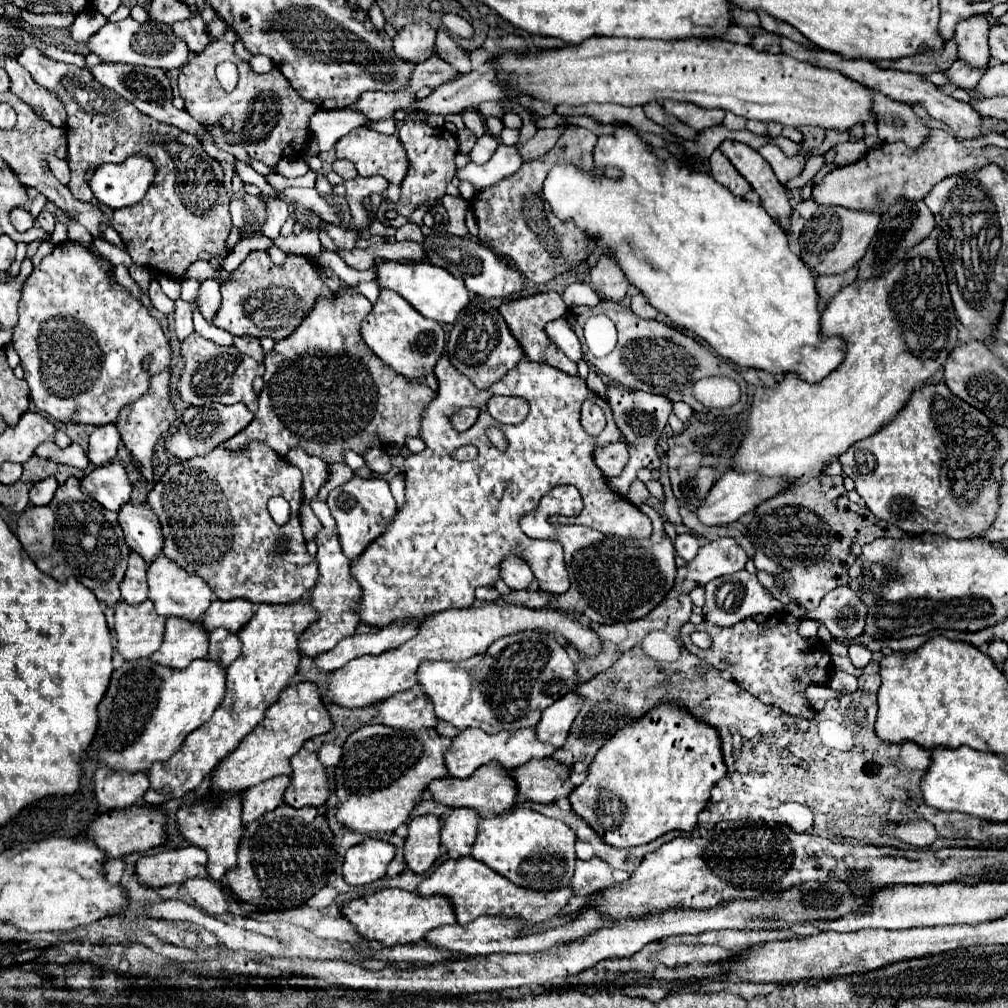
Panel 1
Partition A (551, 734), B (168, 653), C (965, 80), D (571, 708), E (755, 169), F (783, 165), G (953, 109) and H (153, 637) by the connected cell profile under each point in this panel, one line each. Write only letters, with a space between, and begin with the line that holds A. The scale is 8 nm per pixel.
A D
B
C
E
F
G
H

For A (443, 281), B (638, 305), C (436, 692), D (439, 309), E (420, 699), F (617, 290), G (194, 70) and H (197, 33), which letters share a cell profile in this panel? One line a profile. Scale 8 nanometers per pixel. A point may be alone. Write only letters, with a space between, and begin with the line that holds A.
A D
B
C
E
F
G
H

